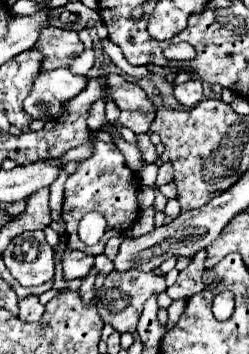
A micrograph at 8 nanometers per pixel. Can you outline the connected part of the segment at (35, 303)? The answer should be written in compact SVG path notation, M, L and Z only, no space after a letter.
M27 296L19 300L19 320L39 322L45 312L45 306L39 302L39 296Z

